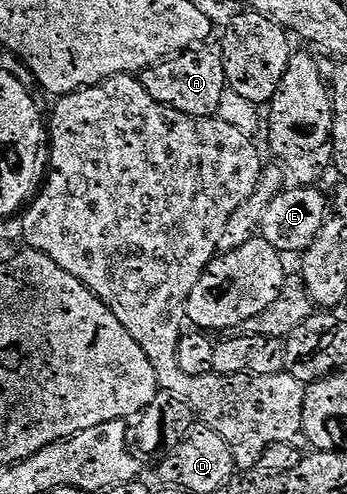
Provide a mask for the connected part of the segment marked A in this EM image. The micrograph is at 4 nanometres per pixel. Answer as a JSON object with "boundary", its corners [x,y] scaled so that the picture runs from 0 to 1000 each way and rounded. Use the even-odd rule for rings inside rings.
{"boundary":[[[536,101],[507,115],[510,130],[467,126],[450,136],[421,138],[403,148],[406,172],[447,198],[447,206],[478,211],[487,219],[516,223],[542,235],[579,239],[614,239],[625,235],[631,215],[643,206],[643,190],[654,184],[648,166],[648,115],[614,105],[568,105],[571,101]]]}

